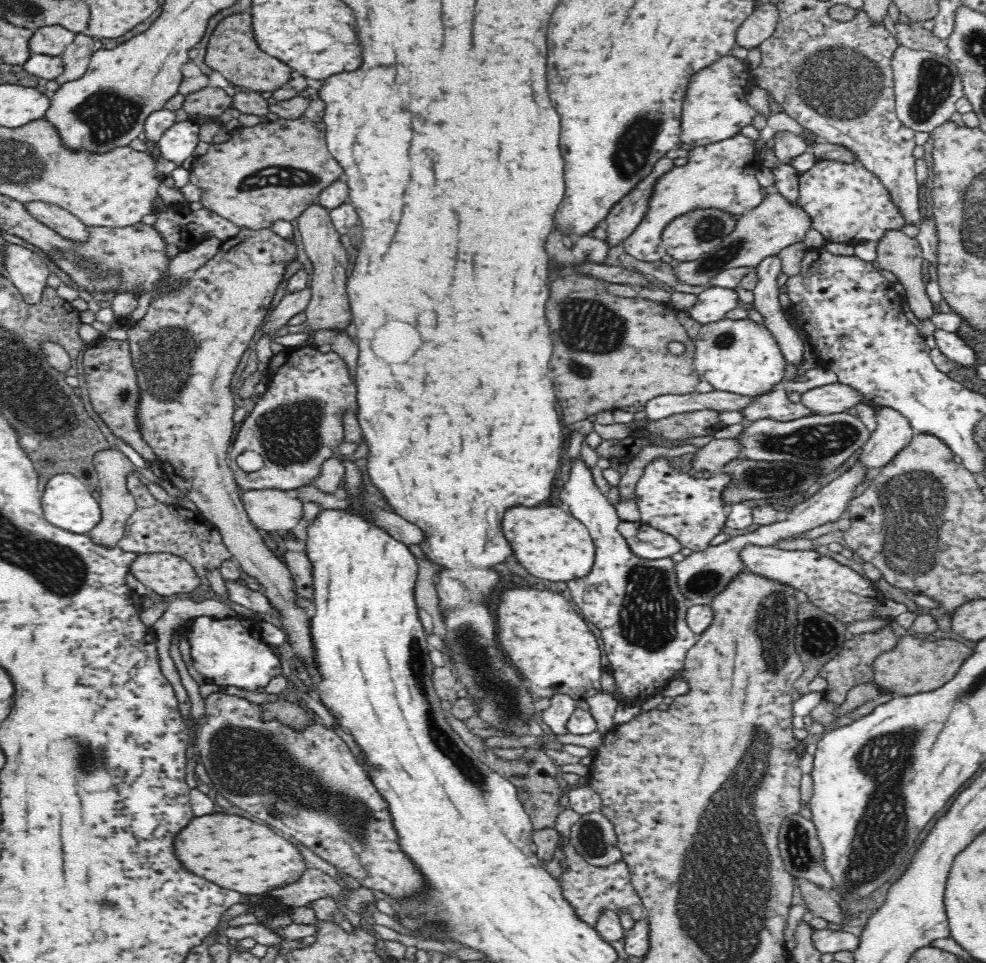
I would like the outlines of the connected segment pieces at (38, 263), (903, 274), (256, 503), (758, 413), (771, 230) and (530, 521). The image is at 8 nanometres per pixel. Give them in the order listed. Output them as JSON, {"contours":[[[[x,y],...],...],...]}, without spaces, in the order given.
{"contours":[[[[10,243],[4,247],[4,276],[12,281],[24,301],[37,305],[47,286],[48,266],[36,252]]],[[[901,229],[889,230],[877,242],[877,261],[881,264],[882,269],[889,270],[897,276],[900,284],[905,288],[906,301],[910,310],[920,320],[931,318],[935,313],[934,305],[926,292],[925,284],[922,281],[922,274],[925,271],[926,260],[923,258],[923,252],[919,242],[914,238],[908,237]]],[[[280,489],[247,490],[241,496],[244,509],[259,530],[291,532],[302,518],[302,501]]],[[[782,387],[774,388],[766,394],[754,397],[754,400],[740,412],[744,415],[746,423],[760,419],[788,422],[813,414],[812,410],[808,409],[804,403],[791,401]]],[[[772,188],[760,206],[737,218],[734,230],[718,244],[717,248],[690,262],[674,261],[672,269],[676,271],[680,281],[690,286],[707,288],[709,280],[719,272],[744,266],[757,267],[766,256],[777,255],[786,246],[802,242],[810,229],[812,229],[810,215],[799,205],[788,202],[778,190]]],[[[514,506],[502,516],[502,530],[518,562],[536,578],[568,582],[584,578],[594,566],[596,548],[589,530],[570,513],[557,506]]]]}

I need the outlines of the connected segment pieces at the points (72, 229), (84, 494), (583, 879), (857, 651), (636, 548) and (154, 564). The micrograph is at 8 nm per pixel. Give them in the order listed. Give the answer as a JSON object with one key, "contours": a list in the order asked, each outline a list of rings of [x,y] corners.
{"contours":[[[[33,201],[25,207],[25,210],[42,224],[55,230],[62,238],[80,244],[88,240],[87,226],[64,208],[41,201]]],[[[54,474],[46,483],[42,496],[45,519],[51,525],[63,528],[74,534],[88,534],[102,518],[100,503],[92,496],[89,487],[73,474]]],[[[560,836],[558,846],[563,849],[568,869],[562,868],[561,880],[558,882],[562,887],[563,895],[570,903],[570,906],[575,908],[575,913],[578,918],[582,919],[582,922],[594,927],[604,909],[610,909],[615,913],[620,911],[629,912],[635,921],[645,918],[646,914],[644,913],[645,908],[642,899],[638,896],[631,883],[630,871],[623,860],[618,860],[618,862],[606,866],[606,868],[592,866],[574,850],[570,841],[561,842],[561,840]]],[[[890,625],[875,632],[854,635],[851,640],[846,641],[842,650],[834,658],[828,660],[819,670],[818,675],[828,681],[828,688],[823,692],[824,699],[840,705],[846,700],[846,694],[853,687],[874,682],[874,659],[893,649],[898,641],[896,634],[894,634],[894,628]]],[[[620,521],[617,529],[636,557],[659,560],[681,552],[682,546],[677,538],[656,530],[642,521]]],[[[142,553],[129,571],[138,581],[163,597],[189,594],[201,585],[201,578],[190,562],[167,553]]]]}

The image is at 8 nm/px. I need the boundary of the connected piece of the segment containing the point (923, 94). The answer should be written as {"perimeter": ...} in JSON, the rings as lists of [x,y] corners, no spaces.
{"perimeter":[[[900,45],[894,50],[892,56],[893,82],[895,91],[895,110],[900,122],[908,129],[917,132],[926,132],[932,134],[933,131],[948,122],[955,112],[956,102],[964,95],[964,86],[954,62],[951,62],[947,56],[940,56],[928,51],[912,50],[907,46]]]}

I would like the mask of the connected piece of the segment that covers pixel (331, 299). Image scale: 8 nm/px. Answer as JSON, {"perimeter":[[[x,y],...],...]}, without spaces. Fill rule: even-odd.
{"perimeter":[[[315,200],[312,206],[308,206],[306,210],[297,218],[298,230],[302,237],[302,244],[305,252],[312,262],[314,272],[312,272],[312,280],[310,280],[311,299],[305,308],[308,323],[308,333],[310,340],[304,345],[316,346],[314,344],[314,334],[320,329],[340,329],[345,328],[352,321],[352,313],[347,295],[347,278],[348,270],[346,266],[348,262],[348,254],[346,253],[347,242],[340,241],[340,233],[334,227],[332,219],[330,219],[330,209],[318,204]]]}

